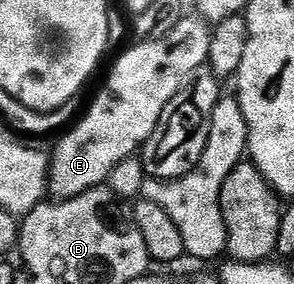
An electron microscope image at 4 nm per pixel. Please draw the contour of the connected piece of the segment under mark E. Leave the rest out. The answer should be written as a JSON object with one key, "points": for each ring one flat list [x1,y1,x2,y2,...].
{"points":[[183,16,180,24,176,24,176,28,168,32,168,36,151,42,138,42,115,60,102,91,94,98,94,103,91,106,89,103,85,113,61,135,63,138,59,140,54,154,52,150,48,190,55,199,75,198,89,190,99,189,109,179,112,168,116,168,120,160,135,157,145,146,148,136,156,132,156,124,160,124,160,112,164,112,164,104,168,104,168,100,172,100,172,96,176,96,176,92,180,92,207,65,211,27,201,17,193,17]]}

